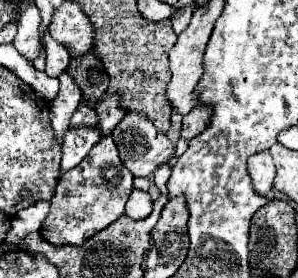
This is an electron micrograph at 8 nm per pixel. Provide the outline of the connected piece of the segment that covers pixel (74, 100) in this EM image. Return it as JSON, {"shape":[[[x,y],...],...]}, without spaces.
{"shape":[[[64,72],[60,76],[60,92],[50,102],[50,118],[52,118],[52,128],[54,128],[58,142],[60,142],[60,134],[64,134],[64,130],[68,130],[70,116],[74,114],[80,100],[82,100],[80,88],[72,82],[68,72]]]}

